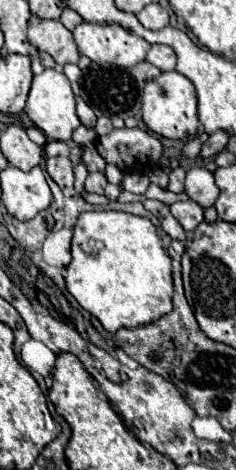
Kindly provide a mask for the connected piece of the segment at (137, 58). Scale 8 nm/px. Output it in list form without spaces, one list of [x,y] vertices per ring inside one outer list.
[[[81,22],[73,30],[79,54],[91,58],[97,64],[111,66],[135,66],[145,60],[149,42],[129,34],[121,26],[101,26]]]

